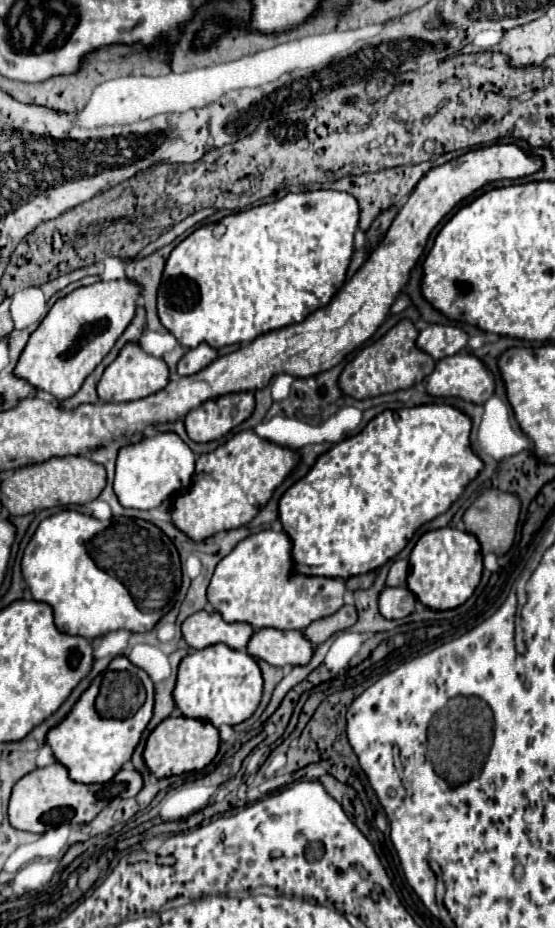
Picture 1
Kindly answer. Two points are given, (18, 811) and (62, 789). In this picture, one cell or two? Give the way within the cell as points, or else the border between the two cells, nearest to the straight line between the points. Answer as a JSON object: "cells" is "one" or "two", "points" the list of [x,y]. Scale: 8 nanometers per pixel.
{"cells":"one","points":[[42,797]]}

